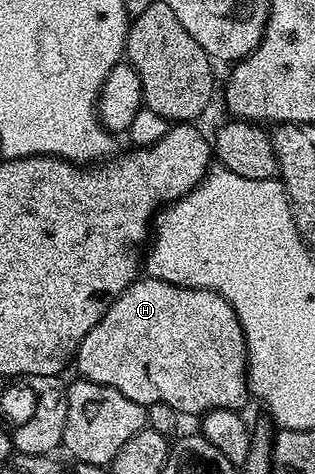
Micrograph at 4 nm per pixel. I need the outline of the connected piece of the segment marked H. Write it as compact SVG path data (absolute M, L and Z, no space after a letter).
M139 277L112 301L96 325L78 343L77 374L124 393L143 405L172 405L183 416L201 417L212 409L242 411L248 400L246 338L232 305L220 293Z

